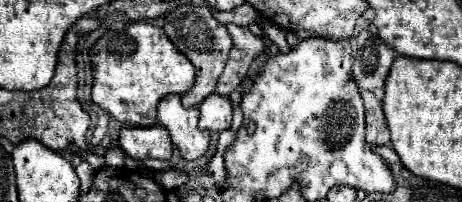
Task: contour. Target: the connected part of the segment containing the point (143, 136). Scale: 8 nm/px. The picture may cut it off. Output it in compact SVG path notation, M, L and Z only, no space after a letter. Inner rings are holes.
M160 124L150 128L138 128L138 126L122 128L118 142L126 152L126 156L134 160L146 160L146 158L170 160L173 152L173 143L168 136L168 130Z

